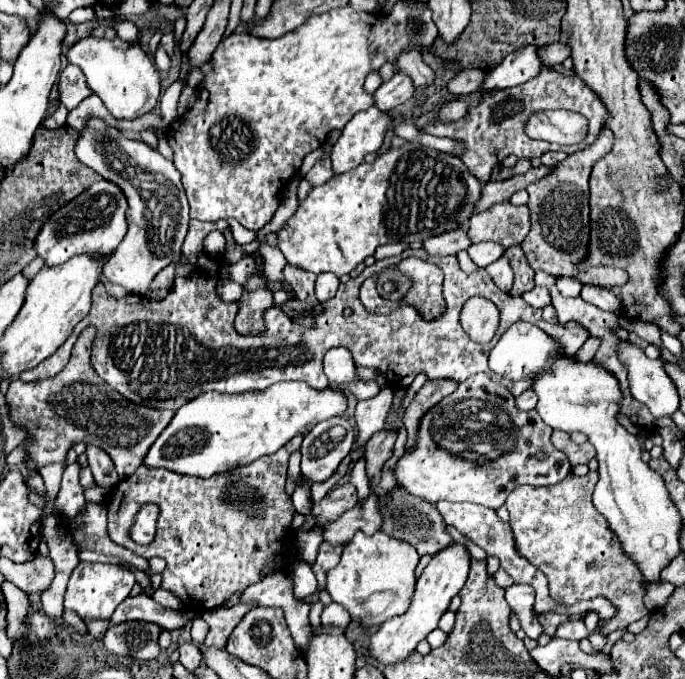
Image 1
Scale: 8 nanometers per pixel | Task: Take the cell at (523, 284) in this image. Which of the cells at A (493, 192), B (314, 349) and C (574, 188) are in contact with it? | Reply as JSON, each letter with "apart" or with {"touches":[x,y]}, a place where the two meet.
{"A":"apart","B":{"touches":[513,296]},"C":{"touches":[526,258]}}

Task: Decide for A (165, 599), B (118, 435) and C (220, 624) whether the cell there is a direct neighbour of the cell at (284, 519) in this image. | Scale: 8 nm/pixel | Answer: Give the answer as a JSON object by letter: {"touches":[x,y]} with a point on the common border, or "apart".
{"A":{"touches":[174,594]},"B":{"touches":[130,475]},"C":{"touches":[211,608]}}

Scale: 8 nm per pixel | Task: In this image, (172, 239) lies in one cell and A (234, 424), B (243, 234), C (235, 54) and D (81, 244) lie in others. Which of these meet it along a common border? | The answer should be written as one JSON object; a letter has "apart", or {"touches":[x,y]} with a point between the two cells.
{"A":"apart","B":"apart","C":{"touches":[183,188]},"D":{"touches":[124,215]}}

